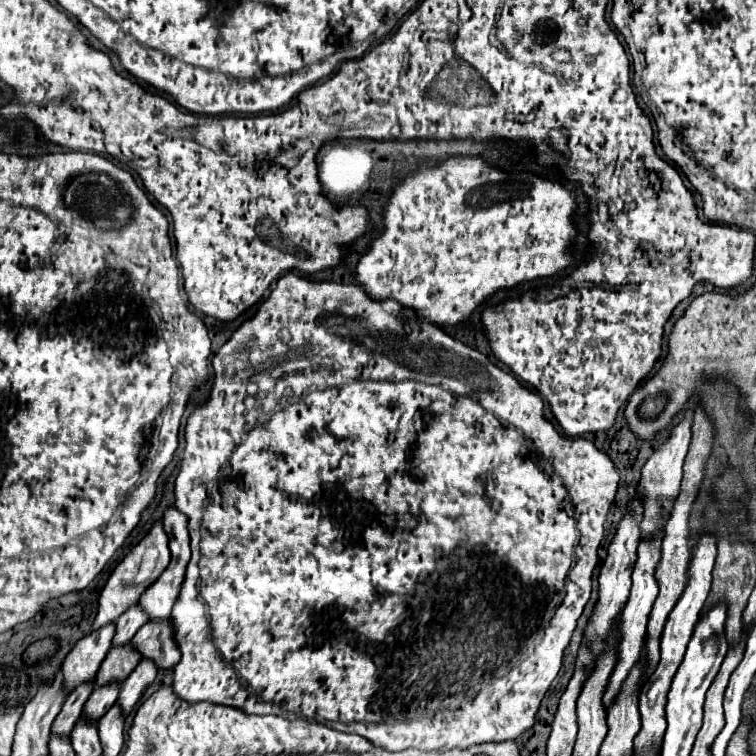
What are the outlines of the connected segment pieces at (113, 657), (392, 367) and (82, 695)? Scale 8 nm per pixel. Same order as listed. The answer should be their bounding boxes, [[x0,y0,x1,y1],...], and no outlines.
[[95,644,141,686],[171,272,619,752],[51,684,93,738]]

